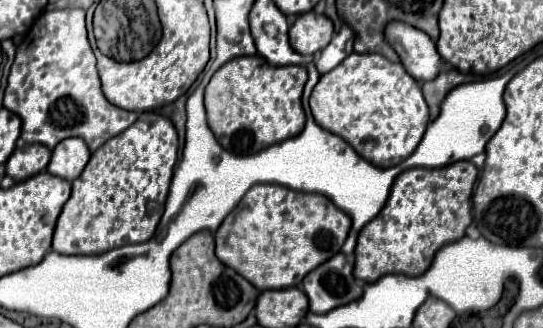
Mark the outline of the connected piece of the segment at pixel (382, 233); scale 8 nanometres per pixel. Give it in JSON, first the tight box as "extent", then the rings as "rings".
{"extent":[353,161,477,283],"rings":[[[457,161],[439,169],[407,169],[391,187],[389,199],[379,215],[361,229],[355,247],[353,275],[365,283],[377,281],[387,273],[421,275],[435,253],[465,235],[471,223],[471,191],[477,179],[477,167],[471,161]]]}

